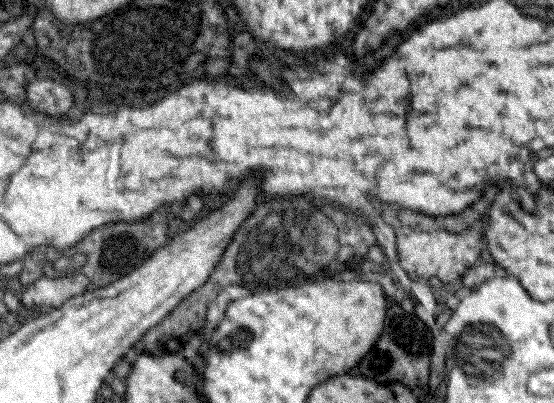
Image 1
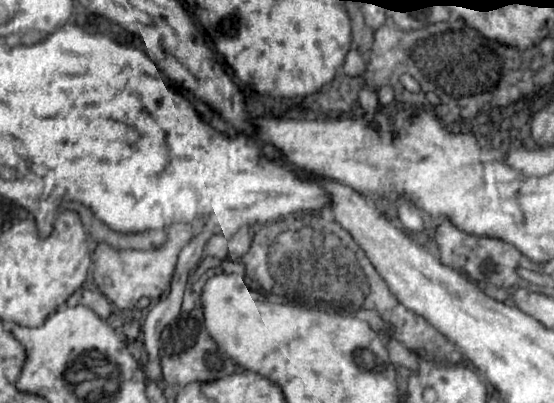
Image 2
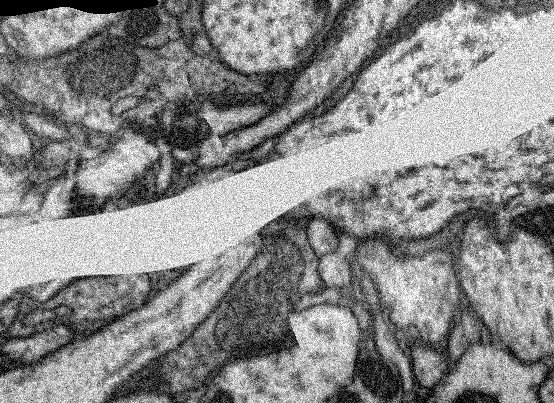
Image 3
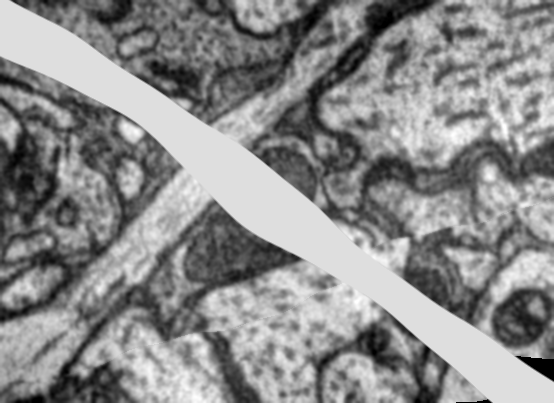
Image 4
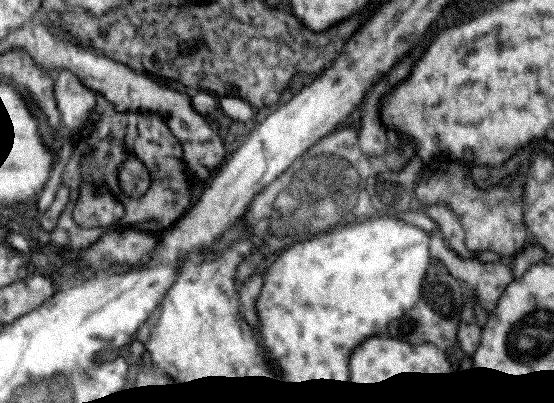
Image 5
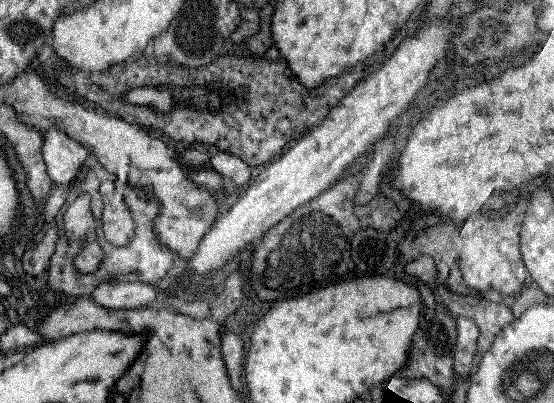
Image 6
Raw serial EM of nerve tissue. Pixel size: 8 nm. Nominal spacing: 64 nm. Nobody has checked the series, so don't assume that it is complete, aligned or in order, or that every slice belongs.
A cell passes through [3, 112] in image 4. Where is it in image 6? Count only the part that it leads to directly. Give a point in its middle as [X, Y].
[63, 158]

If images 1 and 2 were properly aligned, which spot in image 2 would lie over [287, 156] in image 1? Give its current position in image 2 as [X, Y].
[317, 179]

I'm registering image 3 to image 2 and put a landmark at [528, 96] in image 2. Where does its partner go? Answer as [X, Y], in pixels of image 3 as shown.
[31, 103]

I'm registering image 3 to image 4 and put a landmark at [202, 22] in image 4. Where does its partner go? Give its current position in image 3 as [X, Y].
[193, 60]

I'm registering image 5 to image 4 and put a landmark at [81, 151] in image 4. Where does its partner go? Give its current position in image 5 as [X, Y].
[151, 121]

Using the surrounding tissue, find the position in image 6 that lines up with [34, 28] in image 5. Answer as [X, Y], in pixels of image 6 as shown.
[28, 76]

